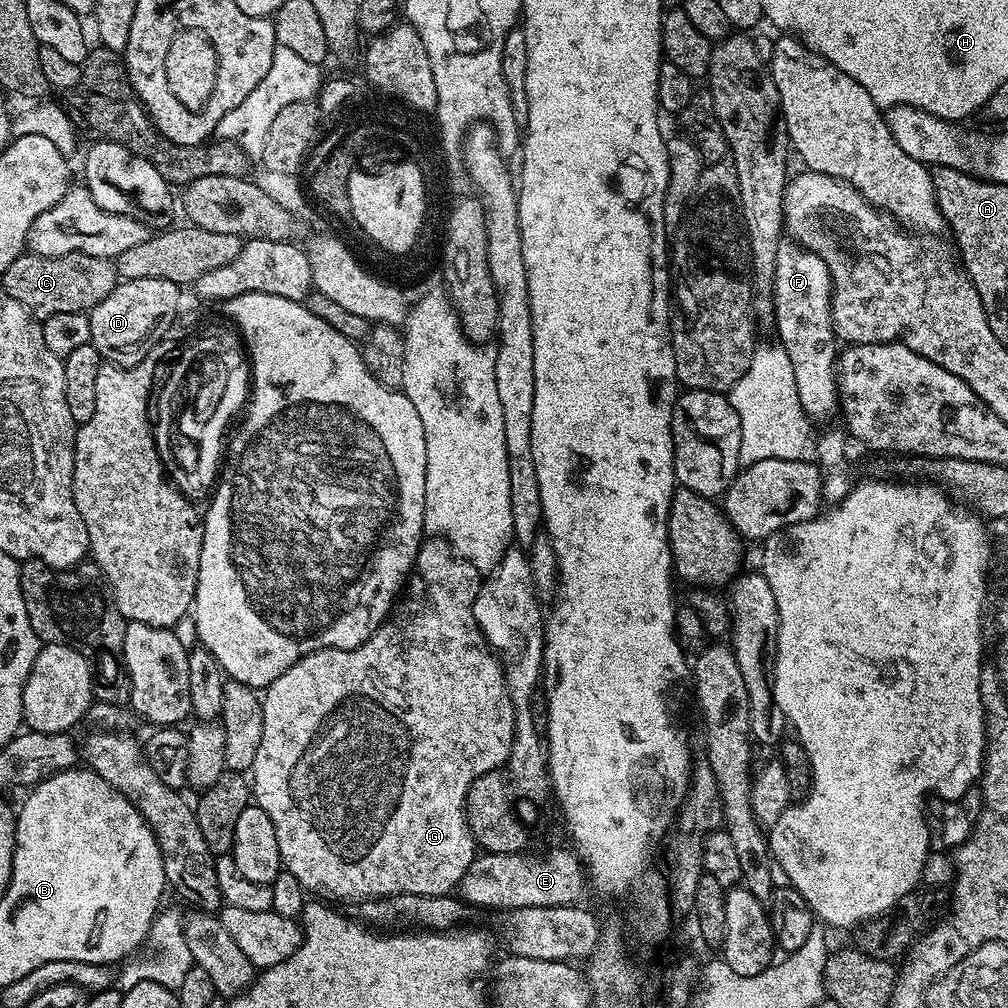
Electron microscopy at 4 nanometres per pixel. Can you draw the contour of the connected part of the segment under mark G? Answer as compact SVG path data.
M425 539L406 580L406 592L412 596L405 595L393 607L388 619L369 640L357 648L323 648L306 654L263 689L262 742L258 742L258 754L254 754L250 769L251 795L259 808L270 814L270 822L274 822L283 871L294 874L305 893L317 892L320 895L317 897L329 901L351 902L391 898L398 894L447 896L459 889L462 874L466 874L470 862L476 860L478 845L468 825L468 811L464 809L468 791L474 778L507 765L514 738L514 706L506 690L500 658L489 650L488 642L474 618L474 598L481 583L482 573L470 562L460 559L444 539Z

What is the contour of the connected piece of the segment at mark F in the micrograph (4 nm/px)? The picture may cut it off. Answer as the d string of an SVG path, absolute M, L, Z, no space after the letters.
M781 242L778 256L774 258L774 282L772 283L772 315L775 339L786 350L790 366L794 366L794 384L798 386L798 400L806 410L809 421L826 420L838 408L836 386L836 362L838 359L838 337L832 328L832 279L830 270L818 254L802 248L795 242Z

